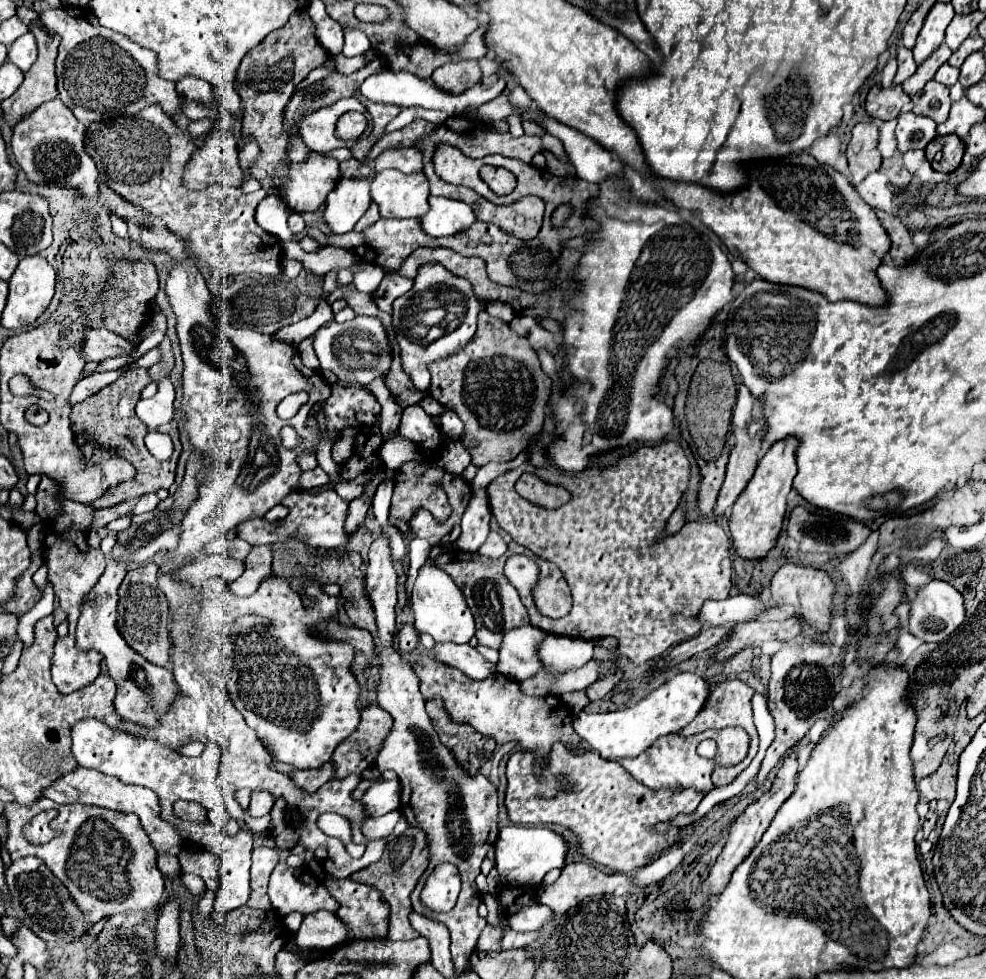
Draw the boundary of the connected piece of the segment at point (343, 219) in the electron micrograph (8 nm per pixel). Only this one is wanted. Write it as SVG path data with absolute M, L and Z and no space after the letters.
M373 173L367 179L341 179L327 195L325 221L329 223L331 233L351 231L365 215L371 205L371 181Z

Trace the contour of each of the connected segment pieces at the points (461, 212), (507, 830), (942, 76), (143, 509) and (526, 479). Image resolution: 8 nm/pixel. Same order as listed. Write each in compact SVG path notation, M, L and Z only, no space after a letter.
M431 197L429 213L421 217L423 231L433 237L455 235L477 223L477 215L471 205L447 197Z
M507 825L499 831L499 839L495 843L495 859L497 871L505 885L539 885L543 875L555 867L563 867L569 853L569 843L563 835L555 833L549 827L533 827L533 825Z
M943 63L939 67L939 71L935 73L935 81L951 87L951 85L955 85L959 81L959 69L957 67L951 67L949 63Z
M147 493L143 497L139 497L135 509L133 509L133 515L143 515L143 513L151 513L159 503L159 497L155 493Z
M523 473L519 477L515 489L523 499L529 499L529 501L549 507L549 509L557 509L571 499L571 493L563 485L547 483L533 473Z

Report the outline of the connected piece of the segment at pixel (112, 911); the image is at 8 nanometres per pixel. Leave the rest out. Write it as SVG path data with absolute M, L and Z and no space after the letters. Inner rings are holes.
M47 797L25 807L19 803L5 803L3 815L7 817L9 835L5 849L11 859L21 859L27 855L39 857L51 869L51 873L69 889L75 905L81 909L85 925L95 925L101 917L109 915L133 915L151 913L165 899L163 875L157 869L157 851L145 833L137 815L125 815L119 811L109 811L101 807L81 807L81 805L57 805ZM57 809L57 819L53 821L55 837L49 843L35 845L25 839L23 827L41 811Z

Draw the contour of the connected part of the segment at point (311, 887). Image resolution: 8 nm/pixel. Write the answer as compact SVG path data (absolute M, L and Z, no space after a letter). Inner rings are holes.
M279 863L271 873L269 899L283 917L293 911L303 915L321 909L335 913L339 907L317 875L309 873L307 867L287 867L285 863Z

